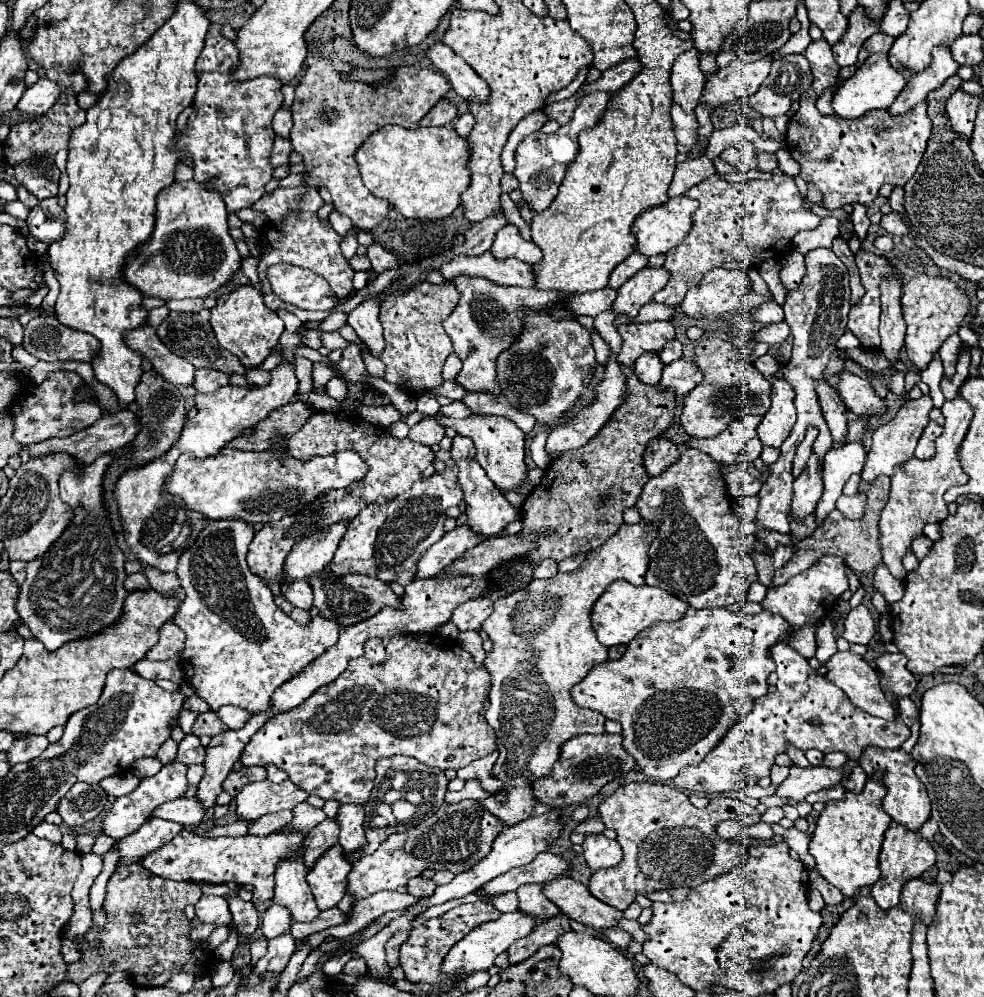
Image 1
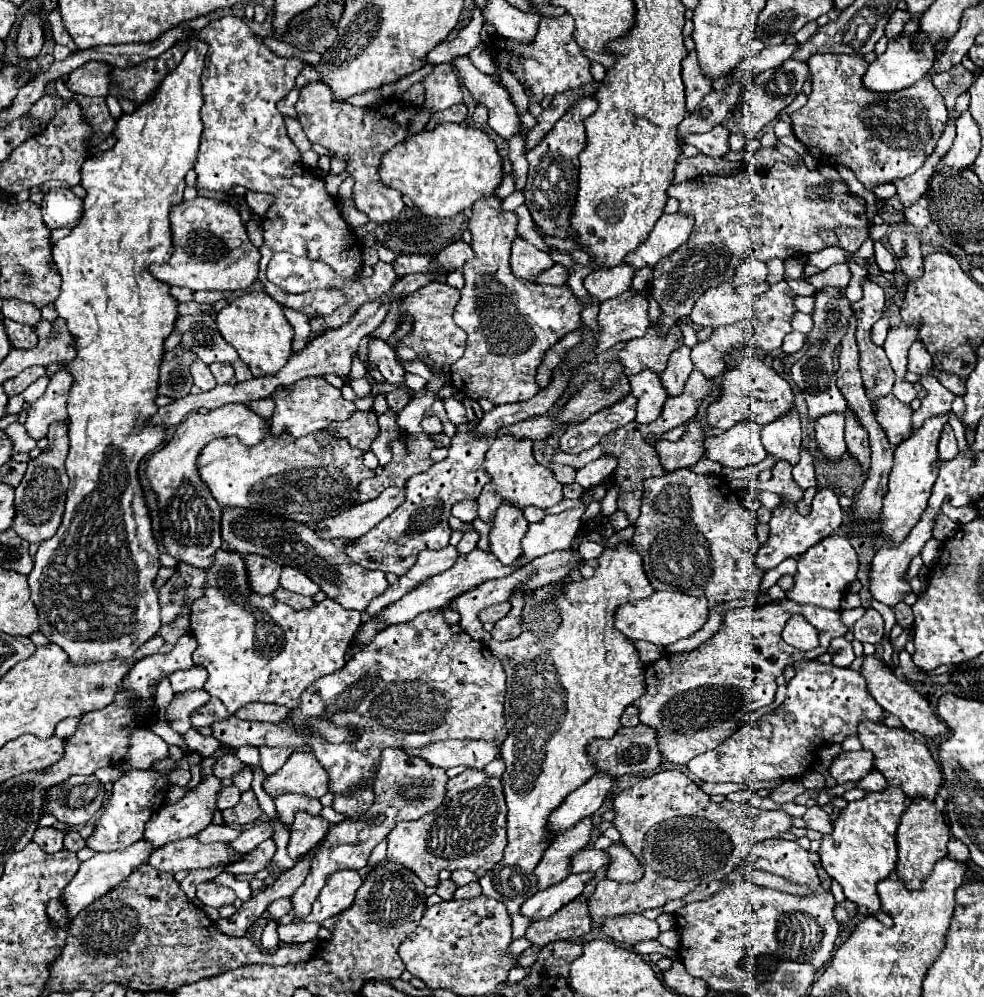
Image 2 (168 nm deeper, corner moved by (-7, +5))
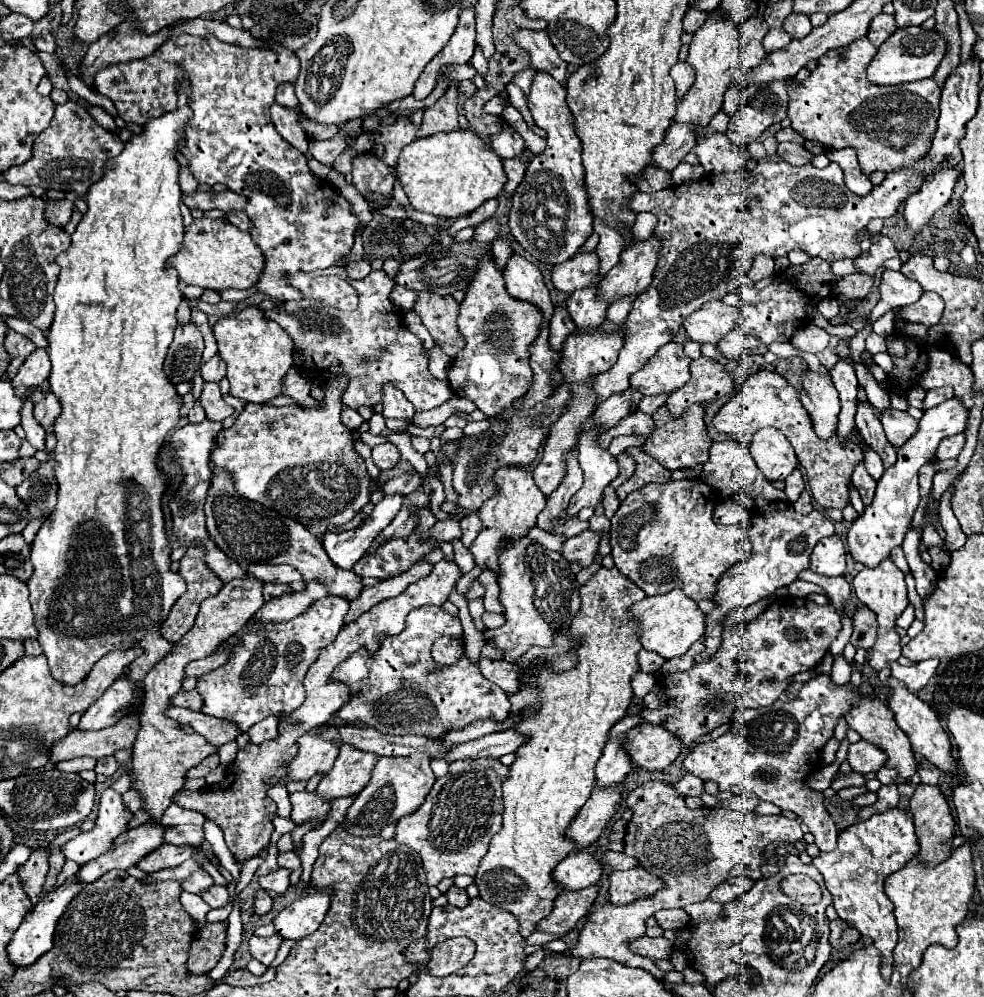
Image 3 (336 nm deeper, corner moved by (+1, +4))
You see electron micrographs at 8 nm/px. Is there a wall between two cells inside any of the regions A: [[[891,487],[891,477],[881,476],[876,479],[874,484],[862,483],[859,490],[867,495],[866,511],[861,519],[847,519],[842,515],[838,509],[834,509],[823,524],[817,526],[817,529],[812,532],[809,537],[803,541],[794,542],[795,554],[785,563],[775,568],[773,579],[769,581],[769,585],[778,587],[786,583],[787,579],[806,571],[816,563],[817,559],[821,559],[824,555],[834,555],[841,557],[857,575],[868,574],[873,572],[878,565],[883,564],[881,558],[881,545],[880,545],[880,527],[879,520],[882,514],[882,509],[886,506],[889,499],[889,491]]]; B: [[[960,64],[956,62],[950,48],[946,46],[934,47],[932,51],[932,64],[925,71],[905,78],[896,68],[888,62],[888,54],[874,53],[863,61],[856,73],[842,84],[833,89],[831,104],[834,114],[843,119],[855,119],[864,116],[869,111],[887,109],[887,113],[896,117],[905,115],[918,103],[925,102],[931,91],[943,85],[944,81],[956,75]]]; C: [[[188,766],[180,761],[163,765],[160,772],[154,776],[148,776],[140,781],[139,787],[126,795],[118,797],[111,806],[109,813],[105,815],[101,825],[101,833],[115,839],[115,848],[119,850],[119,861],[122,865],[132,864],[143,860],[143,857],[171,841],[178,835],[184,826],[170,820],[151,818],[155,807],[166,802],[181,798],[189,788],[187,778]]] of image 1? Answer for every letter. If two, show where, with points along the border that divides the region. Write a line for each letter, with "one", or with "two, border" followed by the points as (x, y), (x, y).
A: one
B: two, border (908, 79), (897, 94), (887, 108)
C: two, border (151, 818), (148, 818), (136, 830), (122, 837), (118, 842)

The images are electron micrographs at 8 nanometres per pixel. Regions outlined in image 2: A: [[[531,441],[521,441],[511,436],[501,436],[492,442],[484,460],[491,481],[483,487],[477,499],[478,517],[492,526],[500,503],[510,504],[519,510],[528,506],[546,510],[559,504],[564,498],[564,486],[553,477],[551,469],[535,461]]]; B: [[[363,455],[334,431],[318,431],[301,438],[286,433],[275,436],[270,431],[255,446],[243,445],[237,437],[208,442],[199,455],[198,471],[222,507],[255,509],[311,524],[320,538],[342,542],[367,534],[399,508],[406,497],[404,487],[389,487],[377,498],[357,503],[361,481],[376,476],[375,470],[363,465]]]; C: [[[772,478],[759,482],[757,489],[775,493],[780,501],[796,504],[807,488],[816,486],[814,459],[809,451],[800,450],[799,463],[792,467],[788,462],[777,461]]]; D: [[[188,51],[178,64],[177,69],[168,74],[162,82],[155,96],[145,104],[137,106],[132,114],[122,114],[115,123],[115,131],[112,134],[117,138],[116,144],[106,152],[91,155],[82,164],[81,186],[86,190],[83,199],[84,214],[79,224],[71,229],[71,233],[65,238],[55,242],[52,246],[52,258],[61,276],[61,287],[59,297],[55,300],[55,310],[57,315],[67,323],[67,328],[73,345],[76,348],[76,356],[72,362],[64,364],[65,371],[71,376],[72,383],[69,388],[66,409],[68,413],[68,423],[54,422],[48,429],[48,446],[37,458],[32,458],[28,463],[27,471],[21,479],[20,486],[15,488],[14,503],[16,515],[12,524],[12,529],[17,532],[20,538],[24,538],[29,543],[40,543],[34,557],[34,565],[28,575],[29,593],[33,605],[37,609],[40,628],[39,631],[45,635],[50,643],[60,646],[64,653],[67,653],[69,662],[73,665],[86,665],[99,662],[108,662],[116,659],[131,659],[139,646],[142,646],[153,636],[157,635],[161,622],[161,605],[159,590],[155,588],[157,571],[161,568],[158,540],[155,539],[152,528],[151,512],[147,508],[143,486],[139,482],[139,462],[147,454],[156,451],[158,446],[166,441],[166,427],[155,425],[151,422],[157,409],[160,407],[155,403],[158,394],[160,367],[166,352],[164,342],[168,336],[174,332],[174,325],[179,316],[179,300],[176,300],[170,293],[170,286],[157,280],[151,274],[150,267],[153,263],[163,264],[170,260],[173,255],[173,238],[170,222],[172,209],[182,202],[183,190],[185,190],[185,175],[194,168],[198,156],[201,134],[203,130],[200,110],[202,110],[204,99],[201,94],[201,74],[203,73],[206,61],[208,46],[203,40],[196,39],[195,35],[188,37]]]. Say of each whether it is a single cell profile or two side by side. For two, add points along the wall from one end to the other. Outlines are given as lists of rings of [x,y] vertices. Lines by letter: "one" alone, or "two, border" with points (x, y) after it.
A: one
B: two, border (356, 504), (333, 517), (324, 518), (314, 526)
C: two, border (792, 467), (791, 477), (803, 492)
D: two, border (68, 423), (69, 449), (65, 458), (68, 486), (62, 518), (54, 533), (39, 542)

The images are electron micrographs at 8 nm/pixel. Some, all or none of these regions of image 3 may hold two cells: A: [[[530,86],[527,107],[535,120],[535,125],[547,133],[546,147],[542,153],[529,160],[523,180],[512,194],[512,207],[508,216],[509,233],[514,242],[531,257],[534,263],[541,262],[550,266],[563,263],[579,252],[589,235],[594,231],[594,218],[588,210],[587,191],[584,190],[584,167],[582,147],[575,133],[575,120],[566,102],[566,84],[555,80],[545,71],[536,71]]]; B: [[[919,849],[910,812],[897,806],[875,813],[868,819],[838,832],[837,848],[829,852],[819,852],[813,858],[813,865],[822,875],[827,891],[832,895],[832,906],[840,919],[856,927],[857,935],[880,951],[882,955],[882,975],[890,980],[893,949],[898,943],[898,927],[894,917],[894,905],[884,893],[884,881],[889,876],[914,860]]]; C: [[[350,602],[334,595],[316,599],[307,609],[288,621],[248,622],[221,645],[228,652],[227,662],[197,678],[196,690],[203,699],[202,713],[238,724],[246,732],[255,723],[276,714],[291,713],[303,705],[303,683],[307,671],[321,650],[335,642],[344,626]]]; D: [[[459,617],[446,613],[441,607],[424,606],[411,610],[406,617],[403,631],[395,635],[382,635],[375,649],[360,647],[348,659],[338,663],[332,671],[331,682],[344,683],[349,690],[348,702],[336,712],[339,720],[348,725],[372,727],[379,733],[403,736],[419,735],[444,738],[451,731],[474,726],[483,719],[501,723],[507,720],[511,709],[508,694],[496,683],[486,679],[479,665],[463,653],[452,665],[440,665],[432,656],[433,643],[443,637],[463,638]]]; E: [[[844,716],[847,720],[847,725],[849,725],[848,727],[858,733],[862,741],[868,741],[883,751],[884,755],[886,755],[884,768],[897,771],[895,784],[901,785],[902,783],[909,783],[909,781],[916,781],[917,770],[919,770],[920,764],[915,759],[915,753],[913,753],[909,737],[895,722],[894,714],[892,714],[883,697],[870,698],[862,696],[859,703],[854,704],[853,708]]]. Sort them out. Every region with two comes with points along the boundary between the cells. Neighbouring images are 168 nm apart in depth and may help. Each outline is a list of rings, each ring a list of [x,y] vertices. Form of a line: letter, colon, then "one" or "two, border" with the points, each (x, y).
A: one
B: one
C: one
D: one
E: one

